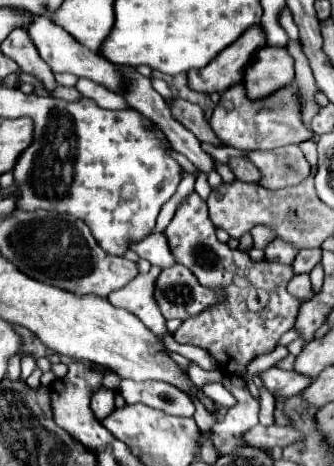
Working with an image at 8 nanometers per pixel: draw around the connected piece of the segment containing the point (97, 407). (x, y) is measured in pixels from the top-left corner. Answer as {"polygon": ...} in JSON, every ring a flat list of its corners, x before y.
{"polygon":[[107,387,95,389,95,393,91,397,91,409,97,419,107,417,107,413,111,413,111,409,115,409,113,399,115,399,115,393,111,389,107,389]]}

